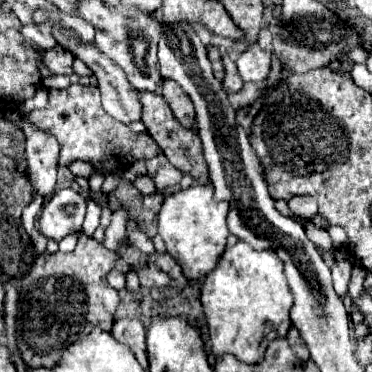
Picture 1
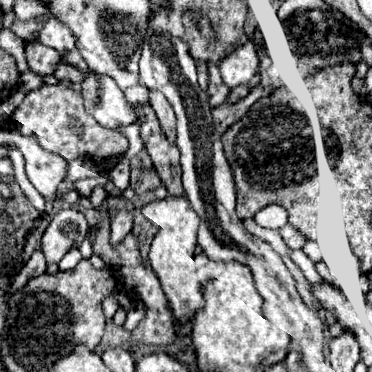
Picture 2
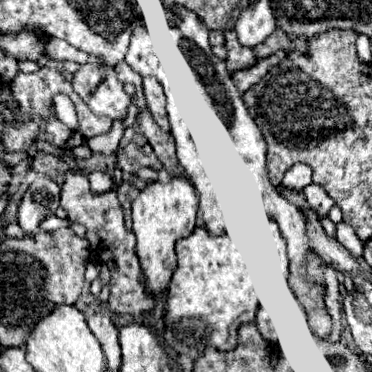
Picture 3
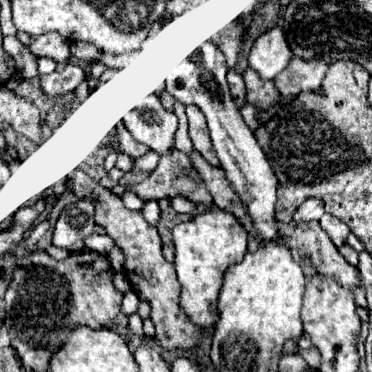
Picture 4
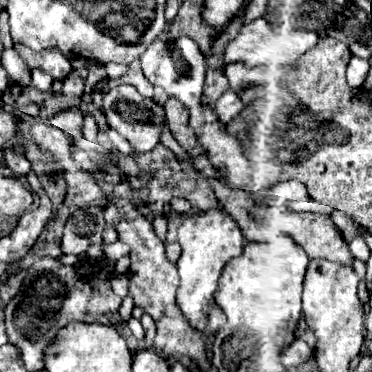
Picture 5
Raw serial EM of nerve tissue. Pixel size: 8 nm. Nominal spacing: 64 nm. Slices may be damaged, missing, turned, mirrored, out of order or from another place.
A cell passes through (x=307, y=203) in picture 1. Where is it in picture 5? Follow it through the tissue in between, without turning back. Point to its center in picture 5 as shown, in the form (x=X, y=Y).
(x=292, y=192)

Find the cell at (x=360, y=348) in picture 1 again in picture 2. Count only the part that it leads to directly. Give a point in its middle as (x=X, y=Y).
(x=345, y=351)

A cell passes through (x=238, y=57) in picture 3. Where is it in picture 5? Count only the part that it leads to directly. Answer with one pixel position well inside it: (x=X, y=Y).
(x=250, y=84)

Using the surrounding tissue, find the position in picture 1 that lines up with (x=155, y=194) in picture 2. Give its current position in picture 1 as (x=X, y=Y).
(x=179, y=188)

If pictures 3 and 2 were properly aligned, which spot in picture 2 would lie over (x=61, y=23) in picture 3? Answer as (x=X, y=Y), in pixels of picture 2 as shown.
(x=81, y=38)

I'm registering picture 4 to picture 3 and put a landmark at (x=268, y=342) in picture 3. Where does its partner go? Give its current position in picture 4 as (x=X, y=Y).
(x=310, y=371)

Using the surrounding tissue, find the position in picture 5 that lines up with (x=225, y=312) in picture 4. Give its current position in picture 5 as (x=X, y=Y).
(x=226, y=311)

